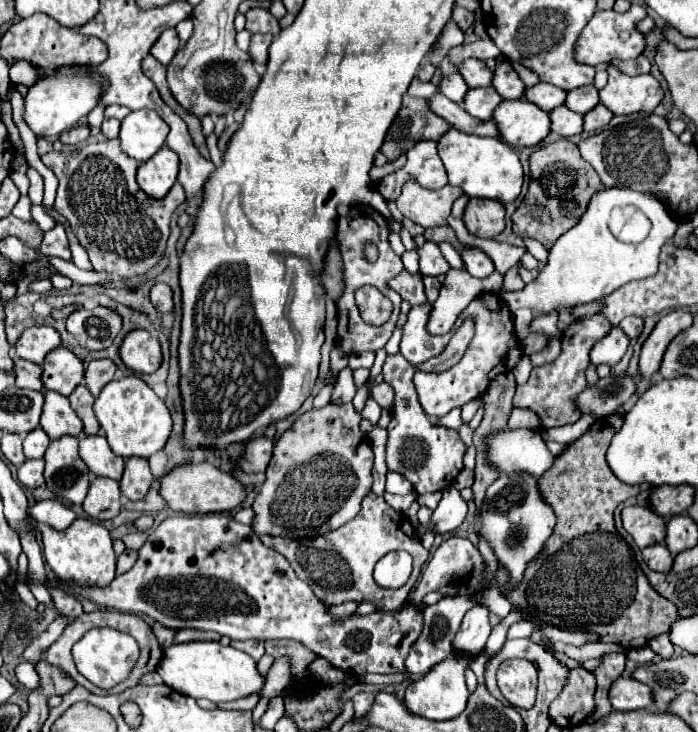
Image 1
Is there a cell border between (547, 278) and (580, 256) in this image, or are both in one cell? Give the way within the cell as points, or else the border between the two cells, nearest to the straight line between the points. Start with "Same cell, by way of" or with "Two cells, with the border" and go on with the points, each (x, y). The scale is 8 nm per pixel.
Same cell, by way of (563, 272)

